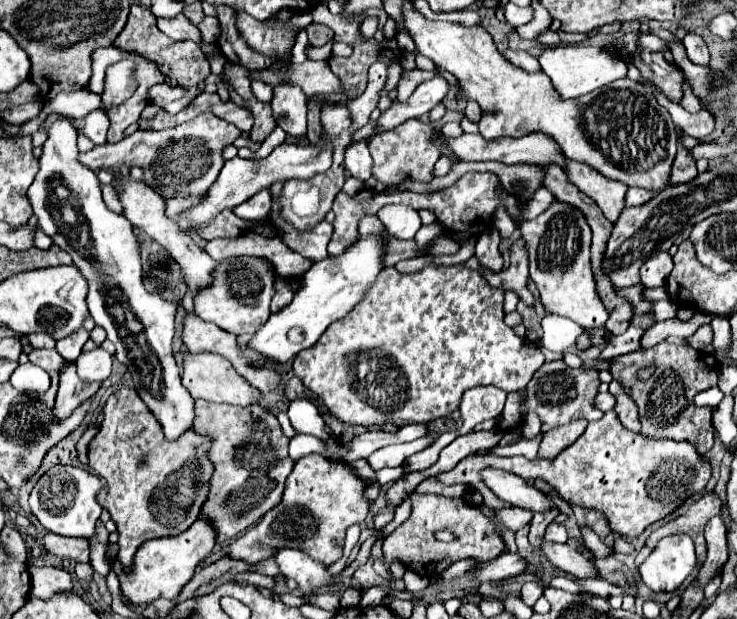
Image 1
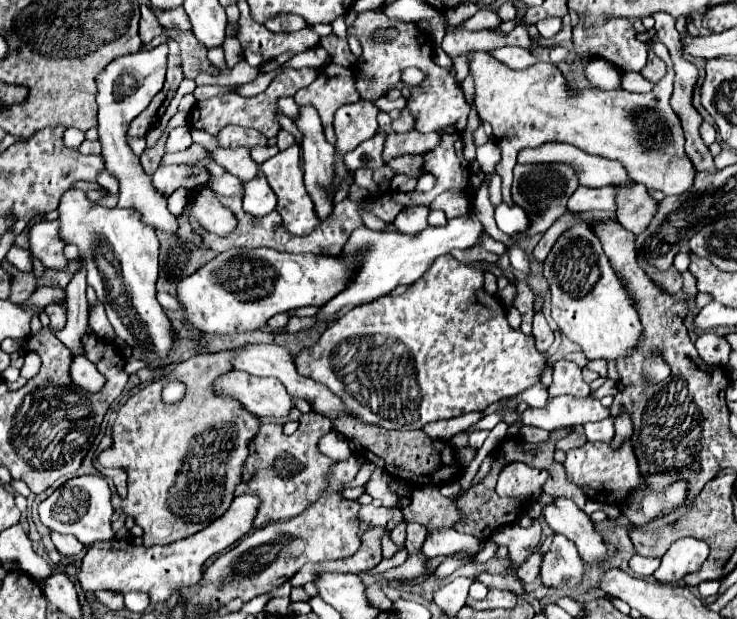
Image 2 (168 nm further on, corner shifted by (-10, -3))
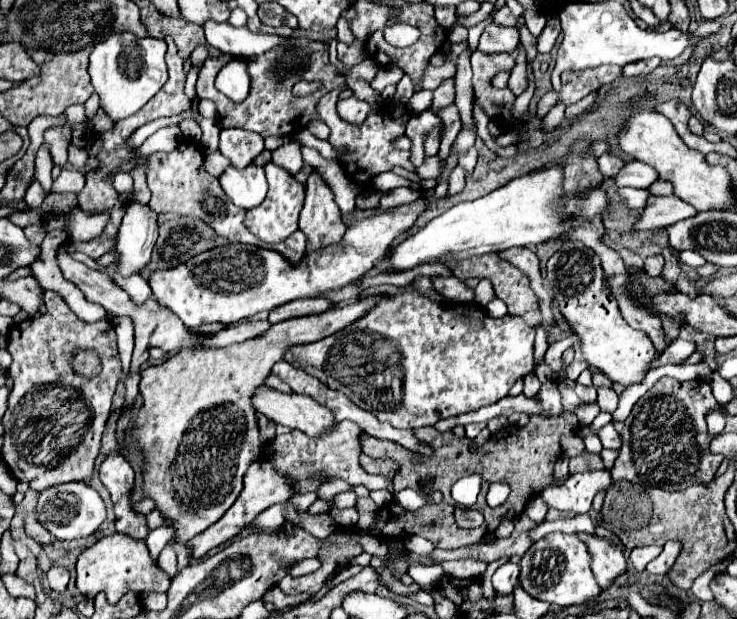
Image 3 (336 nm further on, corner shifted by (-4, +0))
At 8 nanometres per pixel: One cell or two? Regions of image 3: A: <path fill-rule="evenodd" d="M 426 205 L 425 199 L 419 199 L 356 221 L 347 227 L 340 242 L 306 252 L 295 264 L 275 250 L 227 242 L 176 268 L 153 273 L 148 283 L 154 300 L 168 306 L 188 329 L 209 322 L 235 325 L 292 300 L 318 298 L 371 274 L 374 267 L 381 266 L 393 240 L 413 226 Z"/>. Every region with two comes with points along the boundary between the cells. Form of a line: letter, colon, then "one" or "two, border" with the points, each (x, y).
A: one

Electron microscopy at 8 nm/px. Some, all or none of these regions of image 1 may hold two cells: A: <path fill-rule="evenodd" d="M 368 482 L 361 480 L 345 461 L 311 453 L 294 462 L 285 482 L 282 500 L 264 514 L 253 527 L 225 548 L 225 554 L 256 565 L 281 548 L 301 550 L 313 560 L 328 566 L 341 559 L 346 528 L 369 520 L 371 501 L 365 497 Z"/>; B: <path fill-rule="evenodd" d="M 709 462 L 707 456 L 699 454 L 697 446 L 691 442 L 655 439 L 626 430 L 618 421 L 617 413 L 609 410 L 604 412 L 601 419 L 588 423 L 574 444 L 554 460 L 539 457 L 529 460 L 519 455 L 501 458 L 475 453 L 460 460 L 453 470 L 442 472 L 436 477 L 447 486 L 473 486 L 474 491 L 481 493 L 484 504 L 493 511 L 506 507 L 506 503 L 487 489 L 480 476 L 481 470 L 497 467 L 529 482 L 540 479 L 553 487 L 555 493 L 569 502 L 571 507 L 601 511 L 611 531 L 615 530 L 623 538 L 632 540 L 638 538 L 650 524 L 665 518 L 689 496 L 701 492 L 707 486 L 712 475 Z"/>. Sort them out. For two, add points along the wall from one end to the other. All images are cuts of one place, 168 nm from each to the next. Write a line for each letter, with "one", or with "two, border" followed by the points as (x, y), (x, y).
A: one
B: one

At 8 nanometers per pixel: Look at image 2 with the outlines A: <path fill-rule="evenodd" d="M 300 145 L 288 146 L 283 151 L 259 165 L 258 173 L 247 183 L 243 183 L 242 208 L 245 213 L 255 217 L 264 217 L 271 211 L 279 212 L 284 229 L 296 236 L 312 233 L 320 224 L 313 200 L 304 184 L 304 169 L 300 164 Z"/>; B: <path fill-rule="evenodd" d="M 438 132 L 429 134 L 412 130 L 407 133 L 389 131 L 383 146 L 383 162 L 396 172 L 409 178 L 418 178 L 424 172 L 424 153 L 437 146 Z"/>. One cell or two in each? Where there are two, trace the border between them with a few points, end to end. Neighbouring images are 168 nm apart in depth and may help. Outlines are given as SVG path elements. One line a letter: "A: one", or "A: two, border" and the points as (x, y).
A: two, border (260, 167), (267, 183), (276, 196), (276, 209)
B: two, border (423, 154), (403, 154), (392, 158), (387, 163)

